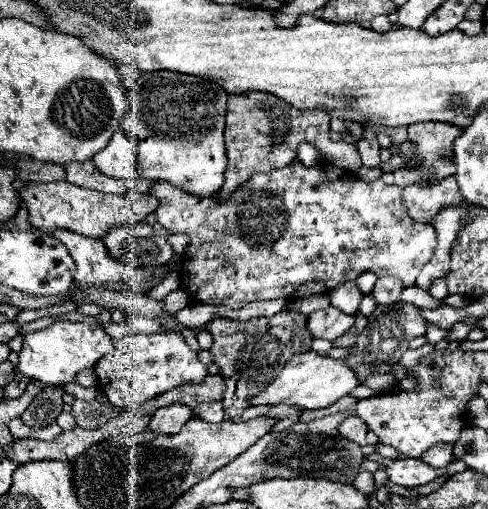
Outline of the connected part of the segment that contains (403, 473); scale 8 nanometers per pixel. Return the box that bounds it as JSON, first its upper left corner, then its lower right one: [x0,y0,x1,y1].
[386,459,464,487]

